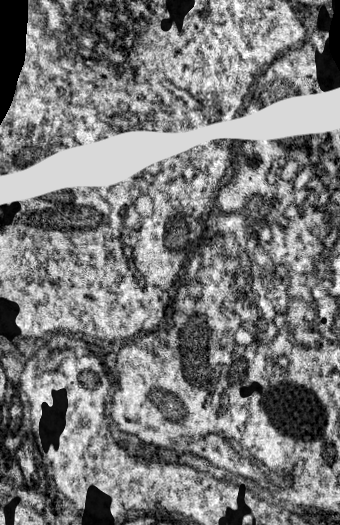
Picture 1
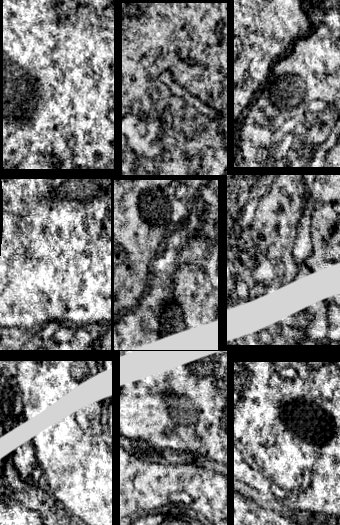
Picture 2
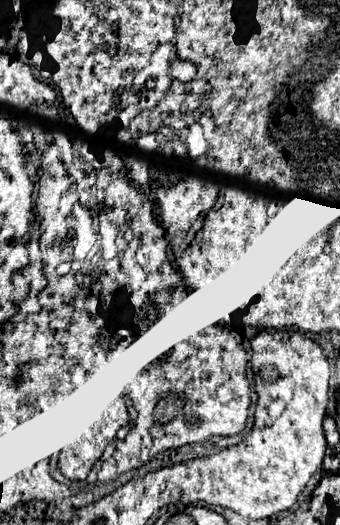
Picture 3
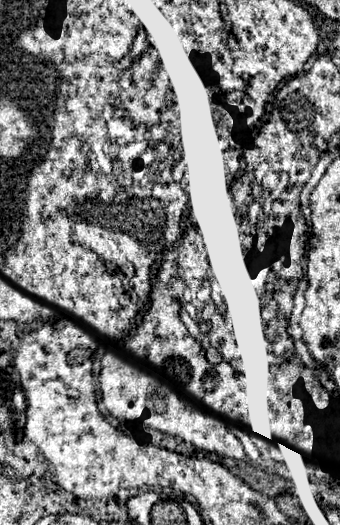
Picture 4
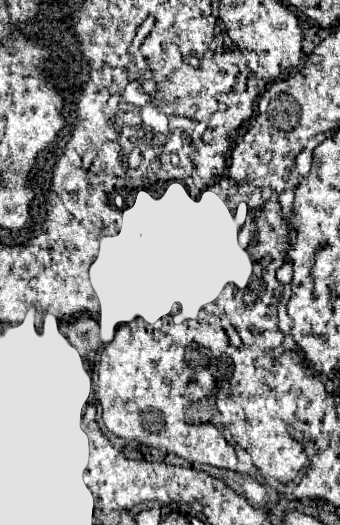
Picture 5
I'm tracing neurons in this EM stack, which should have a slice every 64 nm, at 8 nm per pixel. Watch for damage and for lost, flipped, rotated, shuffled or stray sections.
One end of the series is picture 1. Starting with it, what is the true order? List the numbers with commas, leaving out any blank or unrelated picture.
1, 2, 3, 4, 5

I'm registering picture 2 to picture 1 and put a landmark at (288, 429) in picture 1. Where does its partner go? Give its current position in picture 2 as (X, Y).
(295, 437)

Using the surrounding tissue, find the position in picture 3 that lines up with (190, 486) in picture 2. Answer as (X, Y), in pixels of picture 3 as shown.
(167, 481)

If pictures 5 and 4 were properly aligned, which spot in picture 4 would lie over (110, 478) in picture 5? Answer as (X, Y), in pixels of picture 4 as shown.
(106, 464)

